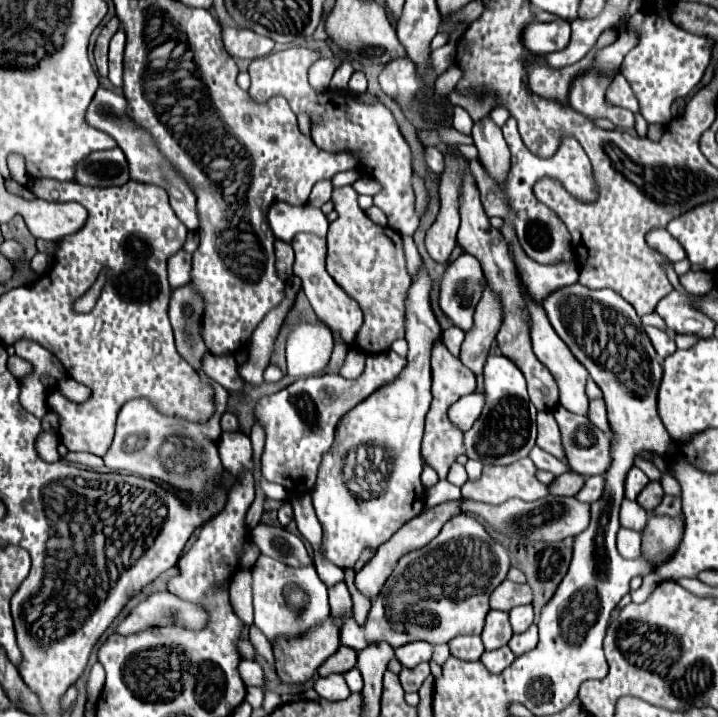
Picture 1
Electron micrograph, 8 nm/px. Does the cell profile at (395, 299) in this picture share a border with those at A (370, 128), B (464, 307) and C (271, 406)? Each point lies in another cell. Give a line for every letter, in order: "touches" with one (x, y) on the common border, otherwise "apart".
A: touches (395, 230)
B: apart
C: touches (378, 352)

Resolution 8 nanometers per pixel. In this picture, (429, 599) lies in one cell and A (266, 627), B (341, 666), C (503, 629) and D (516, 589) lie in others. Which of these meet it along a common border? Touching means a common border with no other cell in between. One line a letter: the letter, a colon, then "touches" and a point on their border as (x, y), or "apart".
A: touches (328, 602)
B: touches (350, 647)
C: touches (484, 621)
D: touches (493, 591)

